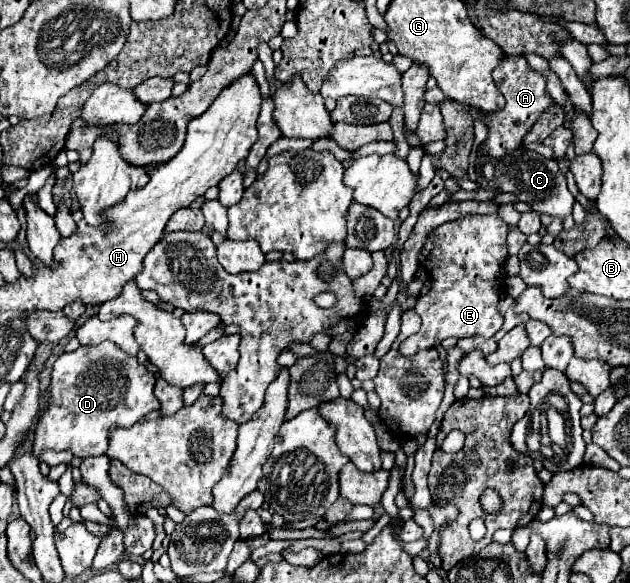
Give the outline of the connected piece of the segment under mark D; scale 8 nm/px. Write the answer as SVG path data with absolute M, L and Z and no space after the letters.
M103 342L93 348L77 348L75 352L61 354L51 372L51 392L49 402L35 426L35 444L33 454L39 456L45 448L53 450L69 450L75 458L87 458L87 456L101 456L107 448L107 436L109 430L119 426L133 426L143 416L147 416L153 410L159 410L159 400L153 394L155 376L149 372L135 356L127 356L127 360L121 360L117 354L117 346L113 342Z

